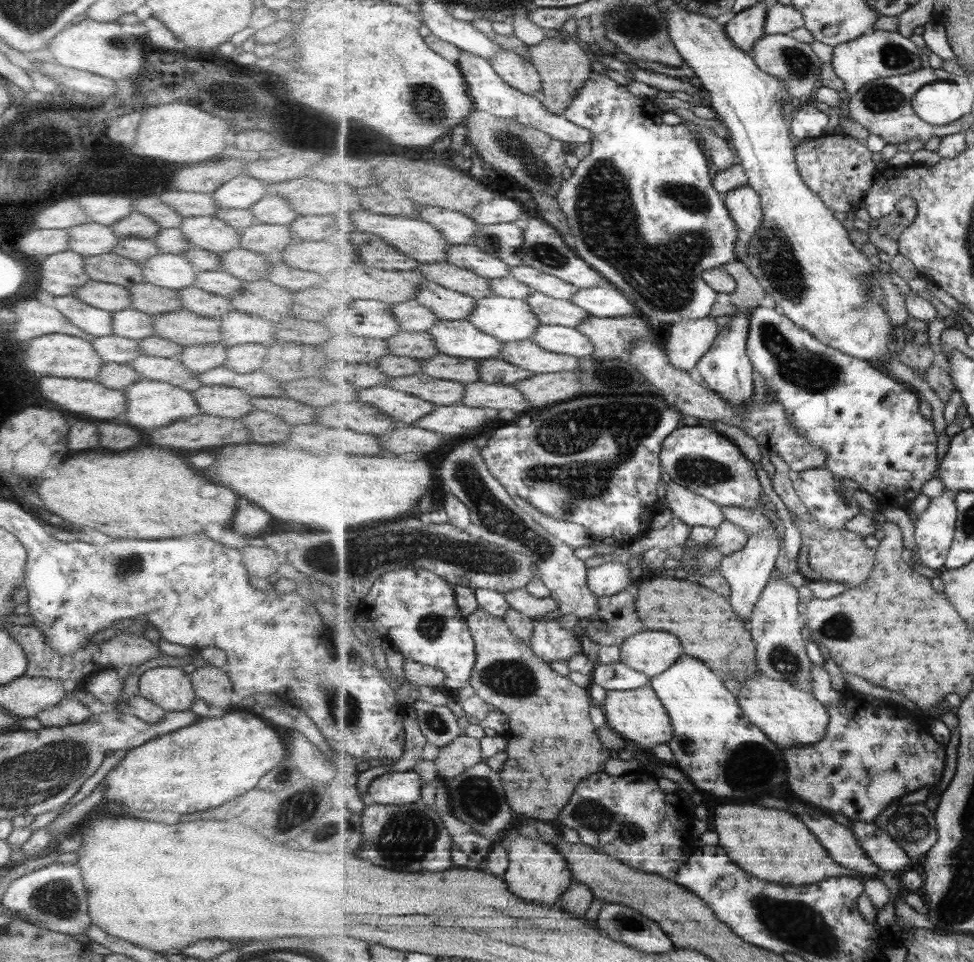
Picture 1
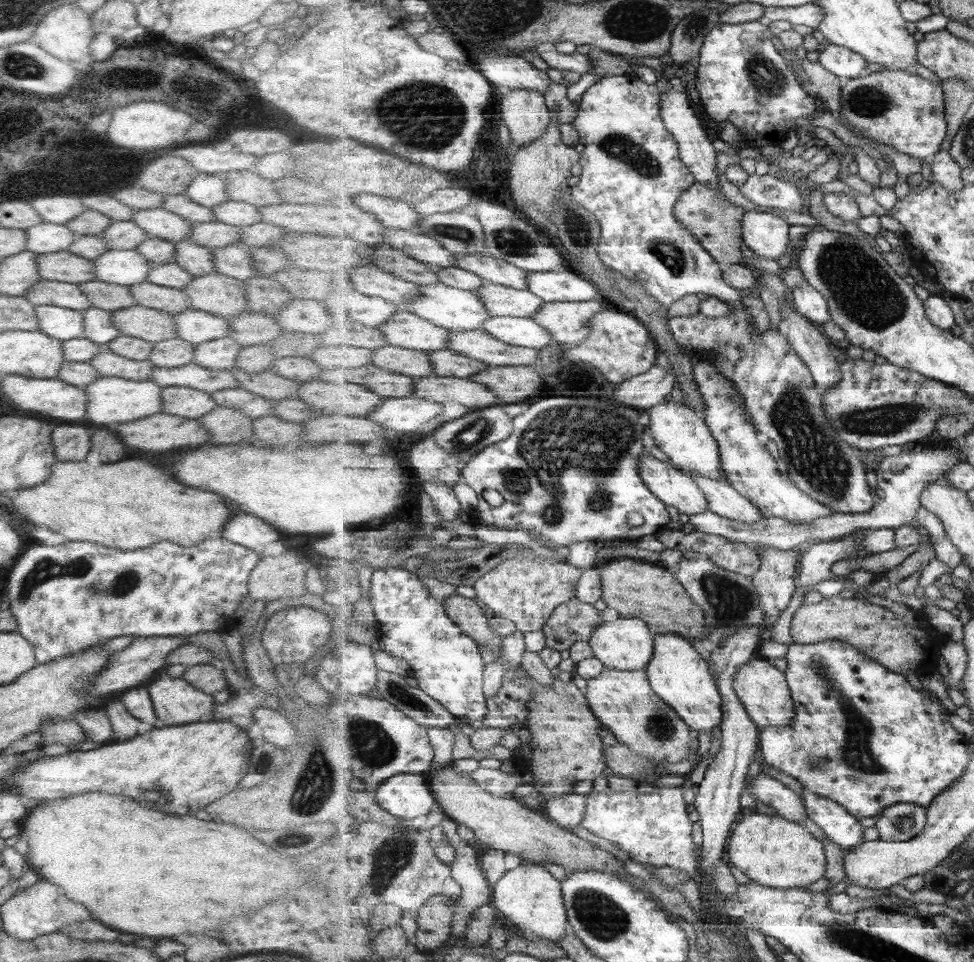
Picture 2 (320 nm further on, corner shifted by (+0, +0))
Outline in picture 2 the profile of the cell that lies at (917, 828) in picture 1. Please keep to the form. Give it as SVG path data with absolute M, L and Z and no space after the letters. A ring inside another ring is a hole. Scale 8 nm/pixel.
M899 803L879 815L874 826L881 840L906 843L925 830L928 823L927 807Z

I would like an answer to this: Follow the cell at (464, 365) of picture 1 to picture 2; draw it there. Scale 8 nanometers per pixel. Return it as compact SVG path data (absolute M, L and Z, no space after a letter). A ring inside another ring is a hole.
M385 345L373 351L372 364L389 372L413 376L417 379L433 374L429 354L423 351Z

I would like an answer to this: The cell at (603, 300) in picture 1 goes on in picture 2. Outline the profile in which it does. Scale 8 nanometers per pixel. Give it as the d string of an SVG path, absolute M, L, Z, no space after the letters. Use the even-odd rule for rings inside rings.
M575 270L528 272L528 289L545 302L608 302L604 293Z

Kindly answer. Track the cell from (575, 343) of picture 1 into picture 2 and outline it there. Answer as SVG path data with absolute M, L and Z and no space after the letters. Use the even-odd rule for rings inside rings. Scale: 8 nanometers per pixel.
M495 316L487 324L483 324L482 330L487 331L497 340L535 350L545 348L547 344L554 341L551 331L547 331L533 318Z

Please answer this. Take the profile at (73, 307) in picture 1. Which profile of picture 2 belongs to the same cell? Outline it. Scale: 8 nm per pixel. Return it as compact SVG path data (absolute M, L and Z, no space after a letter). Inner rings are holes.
M34 306L38 321L37 331L53 340L67 341L83 338L82 316L80 312L58 306Z

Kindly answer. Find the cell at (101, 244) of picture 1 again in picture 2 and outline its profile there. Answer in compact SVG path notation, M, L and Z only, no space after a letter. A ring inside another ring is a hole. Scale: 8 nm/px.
M39 222L23 230L25 242L23 248L33 255L51 254L67 250L77 236L64 225Z

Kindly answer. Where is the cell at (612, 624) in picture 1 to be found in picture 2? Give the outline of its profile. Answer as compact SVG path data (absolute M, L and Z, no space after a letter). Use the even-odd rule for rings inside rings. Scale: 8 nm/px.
M577 597L557 607L542 628L545 646L555 650L569 650L575 642L588 641L601 623L601 611L593 604L581 602Z

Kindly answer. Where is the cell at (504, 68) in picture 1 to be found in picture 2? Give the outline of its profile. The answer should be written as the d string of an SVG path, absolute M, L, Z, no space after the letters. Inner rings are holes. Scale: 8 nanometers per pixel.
M510 89L509 96L501 96L499 116L509 128L515 147L529 146L548 131L552 114L545 104L543 92L531 89Z

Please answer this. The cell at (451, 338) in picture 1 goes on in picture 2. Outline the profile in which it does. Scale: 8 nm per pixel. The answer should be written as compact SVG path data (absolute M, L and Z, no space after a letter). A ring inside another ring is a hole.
M408 310L397 311L385 326L380 326L387 345L416 351L450 348L451 332Z

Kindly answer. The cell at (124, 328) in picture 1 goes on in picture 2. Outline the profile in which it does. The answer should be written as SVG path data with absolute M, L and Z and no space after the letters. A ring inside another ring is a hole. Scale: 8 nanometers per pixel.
M86 308L81 312L83 338L97 344L105 346L113 338L119 336L117 330L110 321L110 312L97 308Z

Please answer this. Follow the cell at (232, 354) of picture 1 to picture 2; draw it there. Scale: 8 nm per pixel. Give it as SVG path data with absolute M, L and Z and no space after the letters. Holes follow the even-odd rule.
M228 337L201 342L194 346L191 363L207 370L229 370L239 349L237 342Z

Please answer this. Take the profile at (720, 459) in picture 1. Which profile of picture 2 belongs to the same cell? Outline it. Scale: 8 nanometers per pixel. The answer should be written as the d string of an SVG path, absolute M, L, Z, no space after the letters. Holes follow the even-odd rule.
M664 400L653 408L644 410L650 416L648 429L651 430L654 444L673 460L674 468L690 476L703 476L714 479L726 477L723 473L722 453L718 440L712 435L703 415L681 401Z

